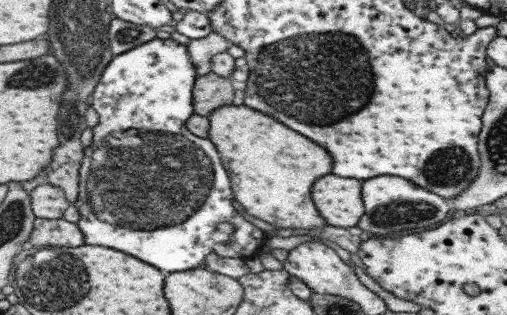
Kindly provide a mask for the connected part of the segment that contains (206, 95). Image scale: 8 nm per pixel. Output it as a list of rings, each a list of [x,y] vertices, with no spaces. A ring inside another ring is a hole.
[[[211,70],[203,76],[196,76],[192,86],[193,112],[207,117],[214,108],[231,105],[233,91],[229,77],[217,76]]]

